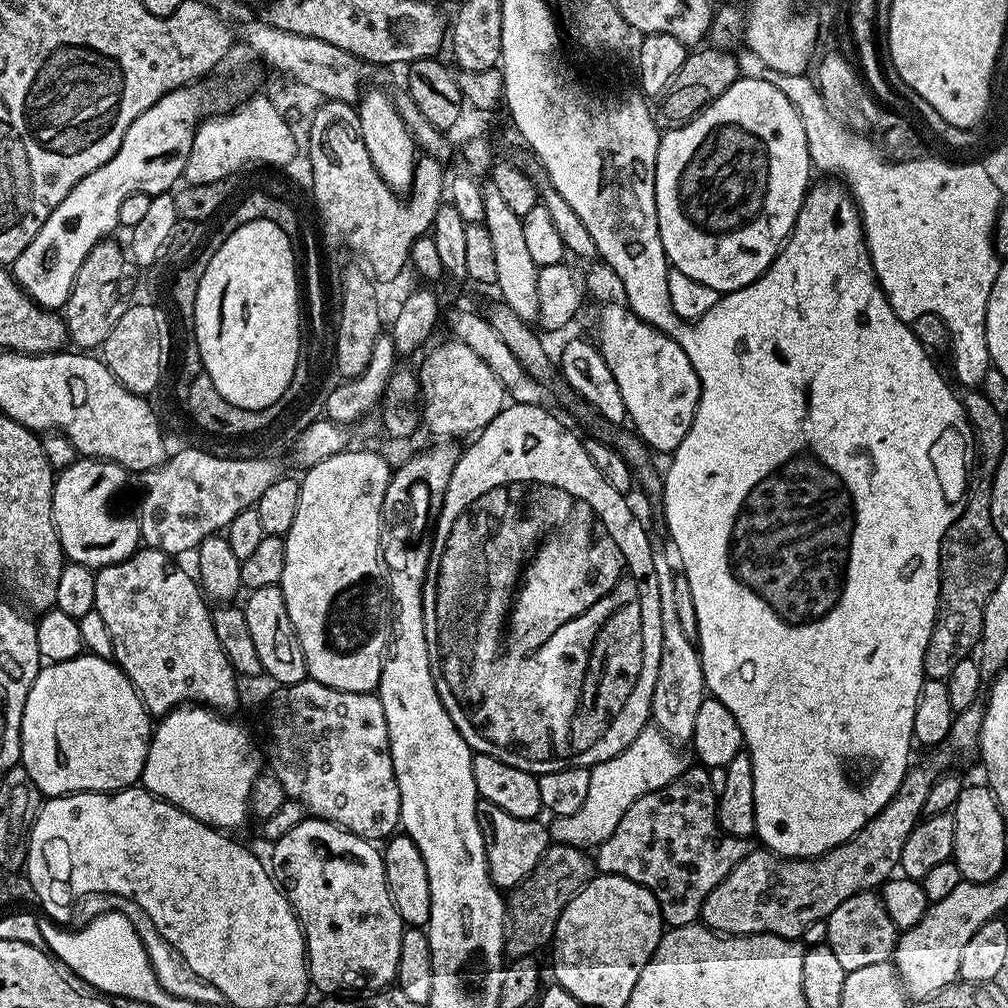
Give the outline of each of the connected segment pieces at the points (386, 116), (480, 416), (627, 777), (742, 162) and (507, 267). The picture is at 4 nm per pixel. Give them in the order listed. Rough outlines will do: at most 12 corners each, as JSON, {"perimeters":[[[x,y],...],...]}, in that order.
{"perimeters":[[[365,91],[358,122],[382,182],[407,193],[418,145],[393,97]],[[455,338],[418,368],[420,418],[440,440],[476,434],[503,385]],[[643,728],[590,769],[557,844],[595,850],[622,814],[686,771],[675,743]],[[755,75],[660,137],[656,230],[721,294],[774,262],[814,165]],[[491,182],[484,225],[498,270],[495,291],[518,318],[538,310],[538,274],[523,216]]]}

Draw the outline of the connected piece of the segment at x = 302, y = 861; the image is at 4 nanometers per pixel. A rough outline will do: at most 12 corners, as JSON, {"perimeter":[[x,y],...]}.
{"perimeter":[[306,818],[270,871],[311,987],[395,981],[405,923],[371,840]]}

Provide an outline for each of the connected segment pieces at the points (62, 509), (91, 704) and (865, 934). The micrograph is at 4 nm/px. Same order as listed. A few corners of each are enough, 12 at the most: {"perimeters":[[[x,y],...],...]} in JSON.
{"perimeters":[[[59,469],[52,517],[64,555],[99,570],[141,547],[140,521],[108,503],[126,470]],[[119,664],[41,667],[20,764],[48,798],[143,777],[153,717]],[[875,891],[829,914],[842,970],[891,961],[898,930]]]}

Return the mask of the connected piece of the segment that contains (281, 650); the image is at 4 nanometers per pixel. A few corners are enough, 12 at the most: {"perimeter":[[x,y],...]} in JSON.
{"perimeter":[[279,586],[251,589],[242,607],[280,686],[308,676]]}

